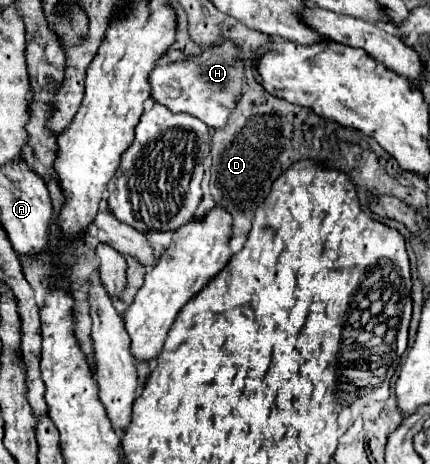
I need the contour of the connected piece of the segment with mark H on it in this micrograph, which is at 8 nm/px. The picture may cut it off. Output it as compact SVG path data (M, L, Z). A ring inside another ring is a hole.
M222 42L220 46L206 48L200 56L180 60L174 64L158 62L150 74L150 96L154 102L164 104L170 112L184 112L196 116L210 128L222 128L228 122L230 112L244 88L244 70L236 56L240 50L232 42Z

